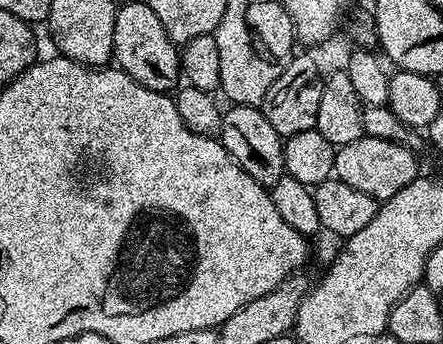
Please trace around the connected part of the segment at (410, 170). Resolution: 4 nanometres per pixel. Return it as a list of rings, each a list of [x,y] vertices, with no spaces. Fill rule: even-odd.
[[[360,136],[355,142],[347,142],[337,148],[333,176],[347,182],[354,190],[363,190],[363,194],[371,194],[378,202],[391,199],[403,186],[417,179],[417,156],[408,148],[408,143],[395,140],[384,140],[374,136]]]

